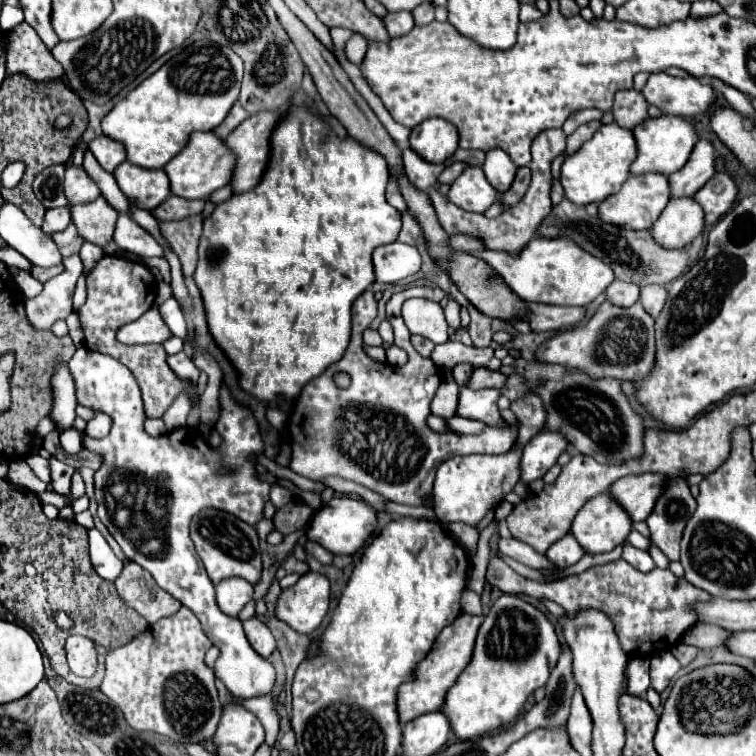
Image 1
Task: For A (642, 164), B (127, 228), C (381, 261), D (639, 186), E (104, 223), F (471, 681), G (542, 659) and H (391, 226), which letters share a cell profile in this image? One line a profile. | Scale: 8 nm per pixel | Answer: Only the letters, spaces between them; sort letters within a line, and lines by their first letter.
A
B
C
D
E
F G
H

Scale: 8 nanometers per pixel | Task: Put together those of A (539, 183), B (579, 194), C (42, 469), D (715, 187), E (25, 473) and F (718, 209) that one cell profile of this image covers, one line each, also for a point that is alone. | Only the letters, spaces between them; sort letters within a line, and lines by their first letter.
A
B
C
D F
E

